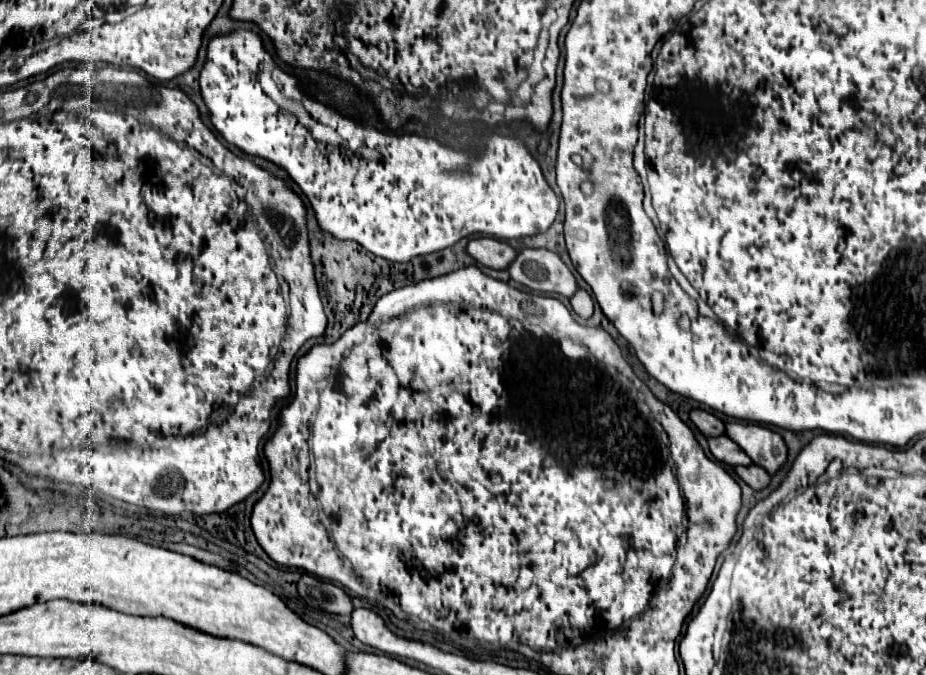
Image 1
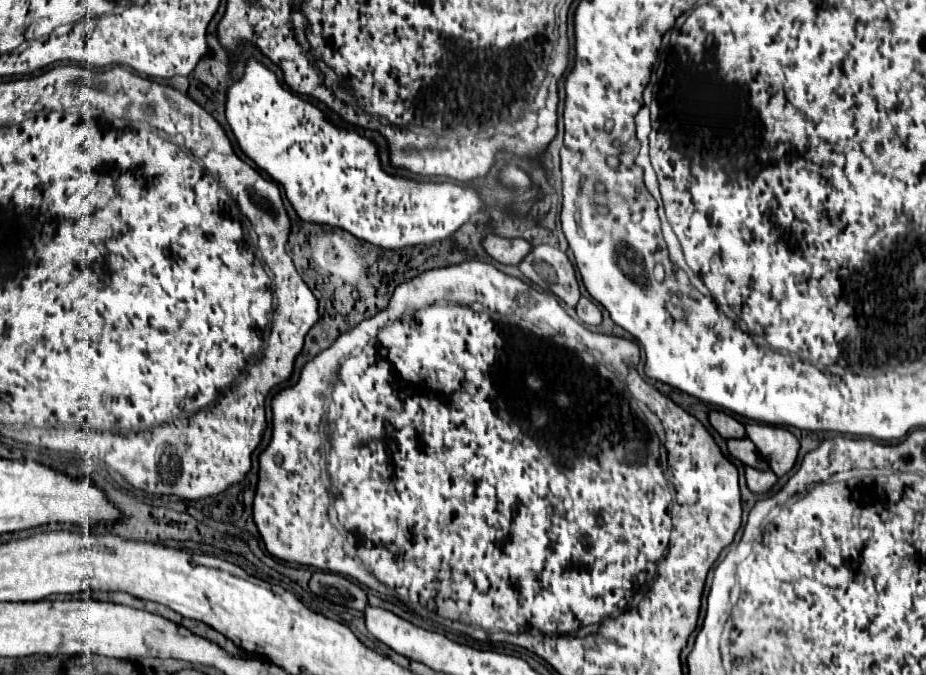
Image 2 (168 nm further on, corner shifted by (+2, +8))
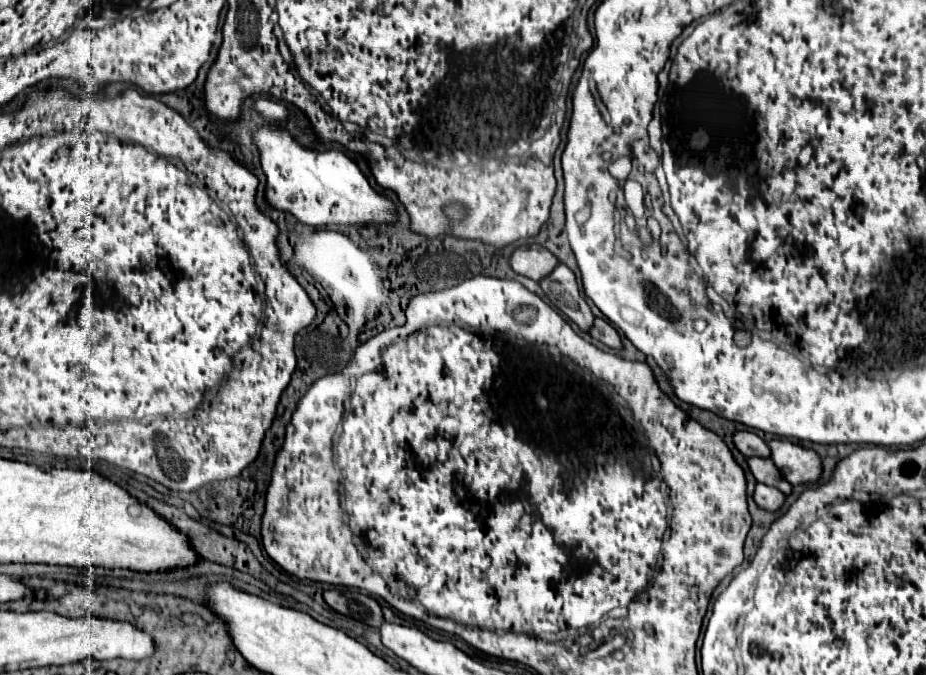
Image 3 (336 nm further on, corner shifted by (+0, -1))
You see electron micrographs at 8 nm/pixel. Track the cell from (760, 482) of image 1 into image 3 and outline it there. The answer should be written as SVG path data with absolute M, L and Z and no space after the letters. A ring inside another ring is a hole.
M757 483L757 489L755 489L755 495L753 495L755 503L759 507L763 507L765 511L777 511L783 503L785 503L785 495L775 489L775 487L767 487L763 483Z

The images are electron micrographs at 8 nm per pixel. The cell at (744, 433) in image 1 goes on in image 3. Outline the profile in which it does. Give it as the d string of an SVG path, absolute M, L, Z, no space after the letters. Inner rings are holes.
M773 439L769 441L769 447L771 459L791 485L815 483L821 477L821 457L813 449L805 449L785 439Z

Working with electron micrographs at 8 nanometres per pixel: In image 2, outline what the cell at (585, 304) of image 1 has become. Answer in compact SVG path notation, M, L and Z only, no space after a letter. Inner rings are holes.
M581 296L579 302L577 302L577 316L581 318L581 322L585 324L591 324L591 326L597 326L601 324L601 310L597 308L597 304L591 300L591 298L585 298Z

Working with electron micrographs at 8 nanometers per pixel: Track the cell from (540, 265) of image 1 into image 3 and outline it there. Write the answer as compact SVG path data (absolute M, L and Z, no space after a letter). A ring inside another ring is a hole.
M563 263L557 265L551 275L547 275L545 279L539 281L539 285L545 291L545 295L549 297L549 301L561 313L565 313L573 323L577 323L581 331L585 331L585 333L591 331L595 315L591 313L585 297L579 291L575 273L567 265L563 265Z

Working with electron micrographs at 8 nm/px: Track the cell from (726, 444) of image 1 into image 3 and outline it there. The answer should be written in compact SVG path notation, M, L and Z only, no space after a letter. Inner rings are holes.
M751 457L747 459L749 467L751 467L751 473L755 475L755 479L759 483L765 483L765 485L771 485L771 487L777 487L781 493L789 495L793 491L791 483L785 481L785 477L779 473L777 465L771 461L771 459L761 459L761 457Z

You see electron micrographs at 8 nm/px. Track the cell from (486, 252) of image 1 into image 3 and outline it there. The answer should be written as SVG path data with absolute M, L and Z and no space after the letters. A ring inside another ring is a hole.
M523 245L511 255L511 267L515 273L531 277L533 281L541 281L559 265L559 259L553 253L539 245Z

